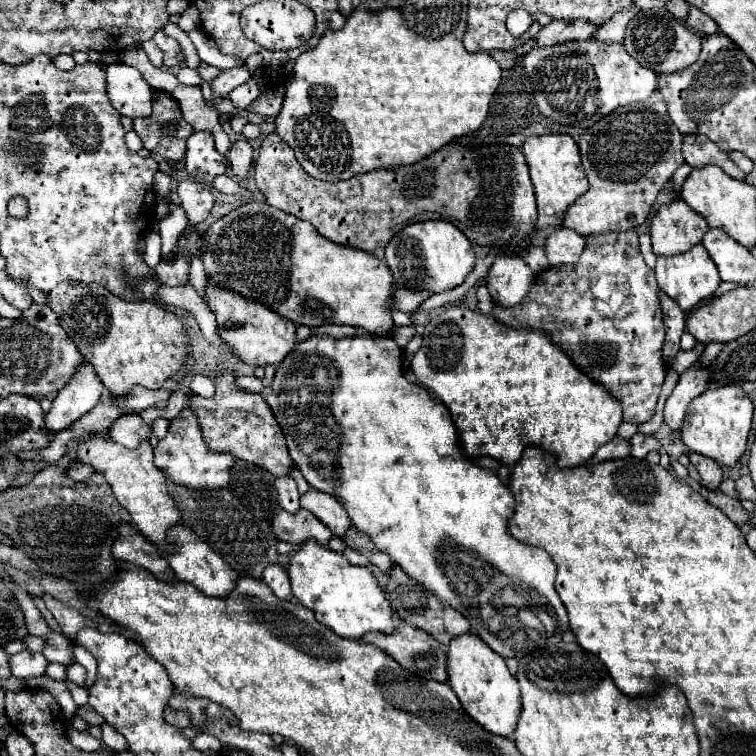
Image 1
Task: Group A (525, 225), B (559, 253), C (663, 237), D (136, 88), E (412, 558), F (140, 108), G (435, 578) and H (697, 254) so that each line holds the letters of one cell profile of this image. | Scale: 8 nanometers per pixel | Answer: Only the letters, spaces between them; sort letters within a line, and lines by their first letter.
A
B
C
D F
E G
H

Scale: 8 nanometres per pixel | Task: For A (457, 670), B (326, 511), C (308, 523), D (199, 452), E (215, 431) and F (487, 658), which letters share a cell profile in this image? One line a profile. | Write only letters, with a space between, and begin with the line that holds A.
A F
B
C
D
E

